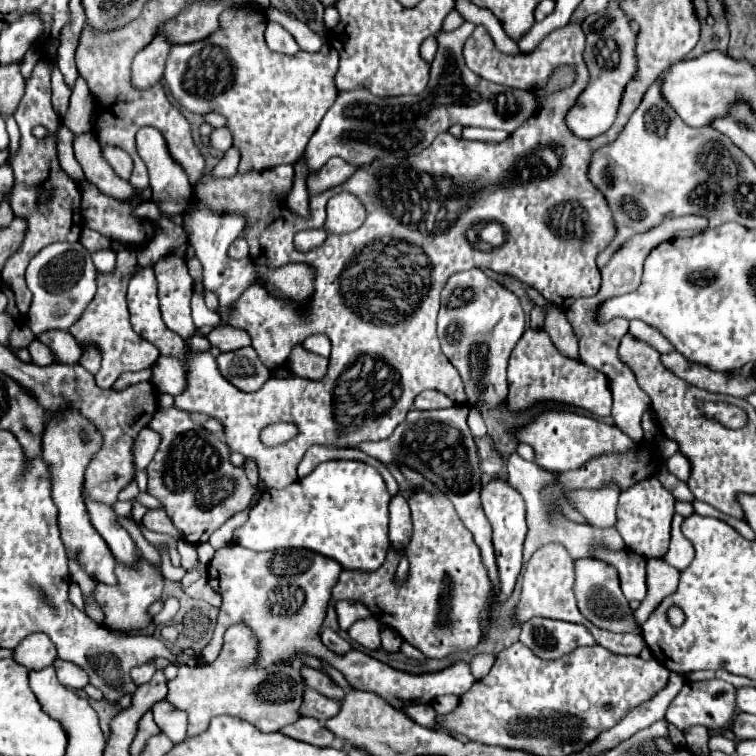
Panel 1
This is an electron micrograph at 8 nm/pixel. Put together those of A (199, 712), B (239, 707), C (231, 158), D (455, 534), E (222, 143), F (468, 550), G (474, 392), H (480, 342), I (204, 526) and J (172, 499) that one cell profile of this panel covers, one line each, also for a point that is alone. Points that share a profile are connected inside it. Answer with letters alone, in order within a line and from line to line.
A B
C
D F
E
G H
I J

